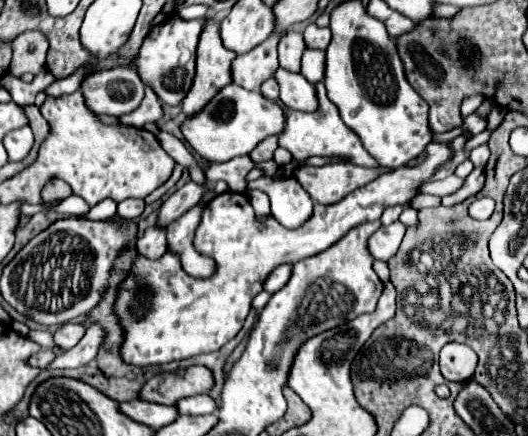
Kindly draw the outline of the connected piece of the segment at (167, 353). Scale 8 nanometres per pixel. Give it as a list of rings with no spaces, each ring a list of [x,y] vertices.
[[[429,143],[425,151],[429,157],[419,167],[399,167],[393,173],[381,175],[349,193],[341,199],[341,203],[315,203],[309,223],[297,229],[281,227],[281,223],[277,223],[271,215],[267,219],[255,217],[245,193],[227,191],[211,199],[205,205],[203,219],[197,227],[195,245],[199,253],[215,259],[215,275],[209,279],[189,277],[178,262],[177,255],[170,250],[155,261],[137,253],[127,279],[119,285],[113,305],[117,321],[123,329],[123,343],[119,349],[121,359],[129,365],[147,367],[219,351],[241,331],[253,297],[263,291],[261,285],[275,267],[283,263],[297,263],[321,253],[339,241],[351,227],[379,219],[389,205],[409,205],[409,201],[417,195],[417,187],[451,157],[447,145]]]

